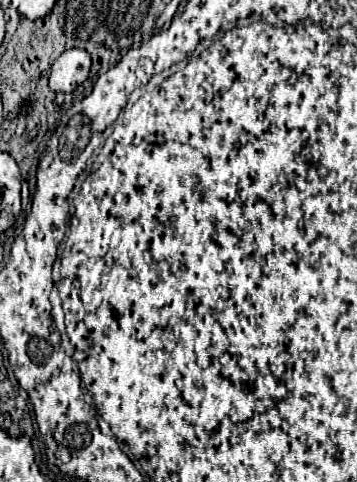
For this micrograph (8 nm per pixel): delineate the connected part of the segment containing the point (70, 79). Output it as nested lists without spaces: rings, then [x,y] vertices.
[[[67,49],[59,55],[59,59],[51,65],[49,87],[55,93],[71,93],[79,87],[91,67],[91,57],[85,49]]]

